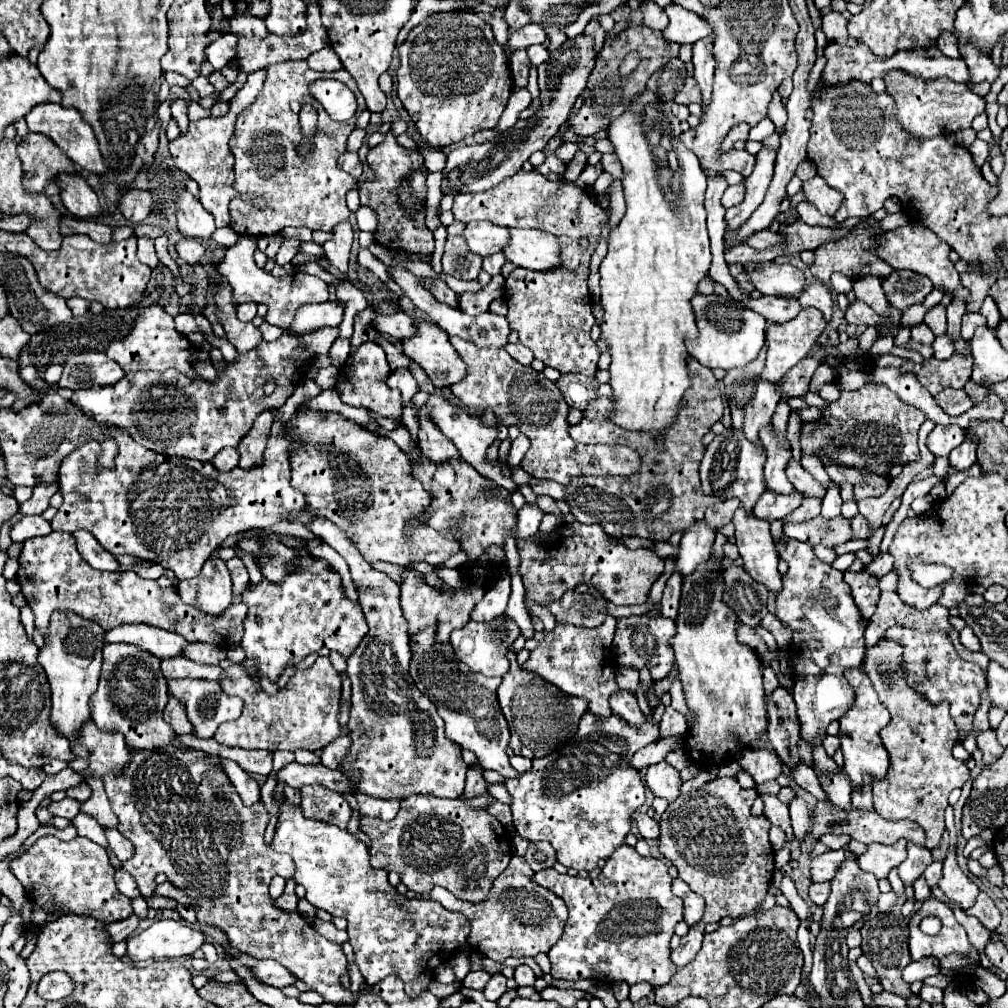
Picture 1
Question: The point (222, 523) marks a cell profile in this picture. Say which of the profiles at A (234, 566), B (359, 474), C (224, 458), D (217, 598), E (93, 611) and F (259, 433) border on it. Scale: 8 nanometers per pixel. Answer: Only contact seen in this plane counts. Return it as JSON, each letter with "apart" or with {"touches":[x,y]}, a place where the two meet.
{"A":"apart","B":{"touches":[290,473]},"C":{"touches":[220,470]},"D":{"touches":[197,573]},"E":{"touches":[61,531]},"F":{"touches":[265,447]}}

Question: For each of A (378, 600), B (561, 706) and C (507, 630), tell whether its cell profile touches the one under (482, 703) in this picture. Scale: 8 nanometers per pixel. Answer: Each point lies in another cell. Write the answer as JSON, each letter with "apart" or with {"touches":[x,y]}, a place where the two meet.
{"A":{"touches":[429,698]},"B":{"touches":[502,712]},"C":{"touches":[468,666]}}

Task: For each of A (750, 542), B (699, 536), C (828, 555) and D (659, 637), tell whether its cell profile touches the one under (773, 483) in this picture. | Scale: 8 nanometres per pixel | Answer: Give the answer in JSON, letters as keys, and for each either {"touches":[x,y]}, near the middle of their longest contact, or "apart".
{"A":"apart","B":"apart","C":"apart","D":"apart"}

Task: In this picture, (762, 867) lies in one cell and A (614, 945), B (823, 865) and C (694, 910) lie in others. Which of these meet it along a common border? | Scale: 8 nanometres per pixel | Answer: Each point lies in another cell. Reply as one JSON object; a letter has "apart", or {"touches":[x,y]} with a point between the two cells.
{"A":{"touches":[671,960]},"B":"apart","C":{"touches":[697,894]}}

